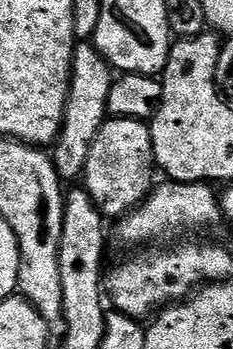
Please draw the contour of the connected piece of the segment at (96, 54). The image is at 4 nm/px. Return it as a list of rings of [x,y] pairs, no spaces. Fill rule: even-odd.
[[[75,41],[72,68],[70,69],[70,91],[66,101],[62,131],[58,134],[58,140],[52,147],[54,167],[59,178],[63,180],[81,179],[85,175],[92,140],[96,140],[100,128],[108,117],[106,113],[108,92],[112,92],[115,77],[115,71],[109,60],[95,48],[93,41]]]

